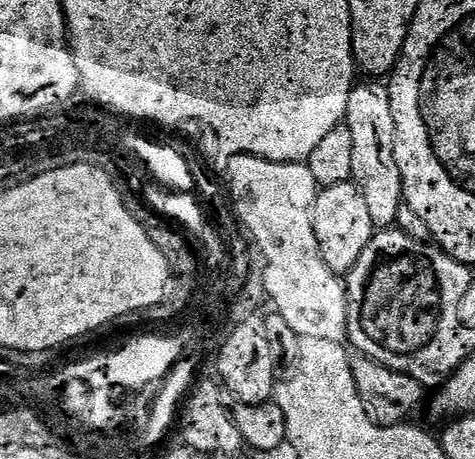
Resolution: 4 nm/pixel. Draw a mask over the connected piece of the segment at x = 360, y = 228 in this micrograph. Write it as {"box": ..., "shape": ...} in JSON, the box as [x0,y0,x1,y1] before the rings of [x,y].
{"box":[313,182,375,276],"shape":[[[350,182],[318,191],[313,207],[313,229],[315,242],[319,242],[319,254],[323,254],[323,262],[327,262],[336,276],[348,276],[355,262],[359,262],[359,254],[367,250],[367,242],[371,242],[375,231],[371,213],[367,211],[367,201],[356,184]]]}

